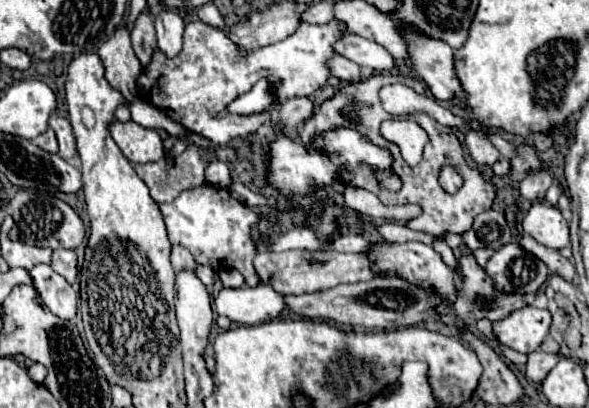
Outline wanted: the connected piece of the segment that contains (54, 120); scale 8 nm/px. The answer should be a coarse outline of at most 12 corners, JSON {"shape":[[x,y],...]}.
{"shape":[[53,114],[49,128],[59,140],[59,156],[73,160],[77,156],[75,136],[67,118]]}

